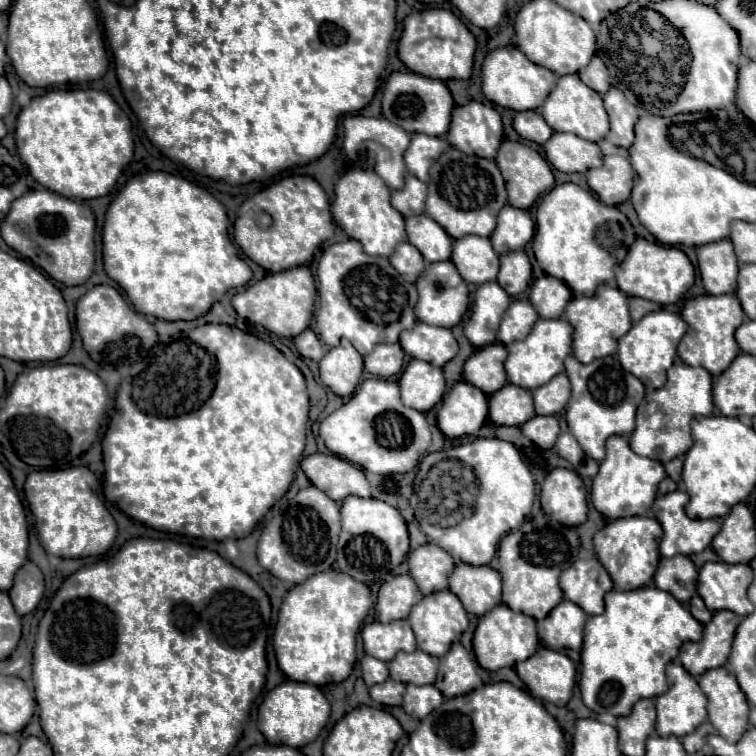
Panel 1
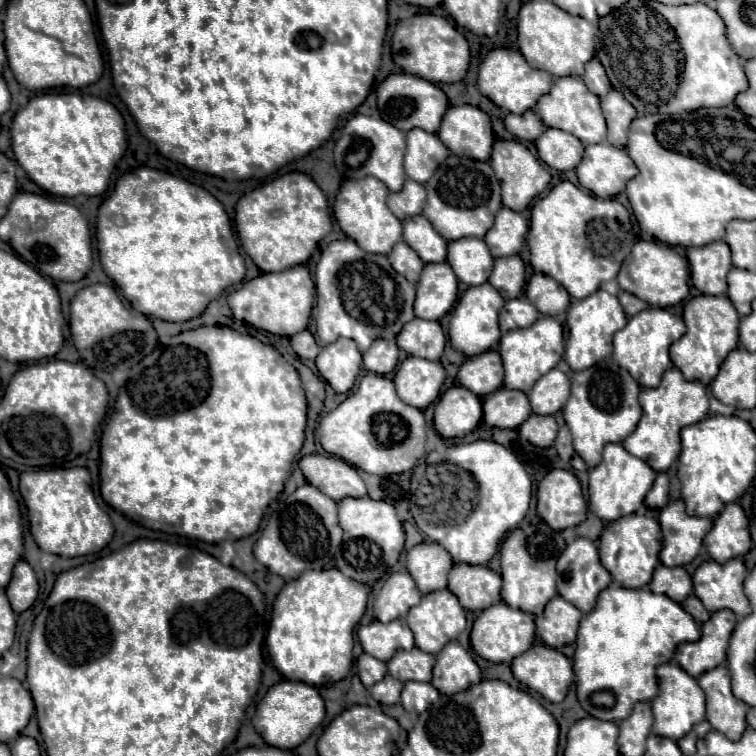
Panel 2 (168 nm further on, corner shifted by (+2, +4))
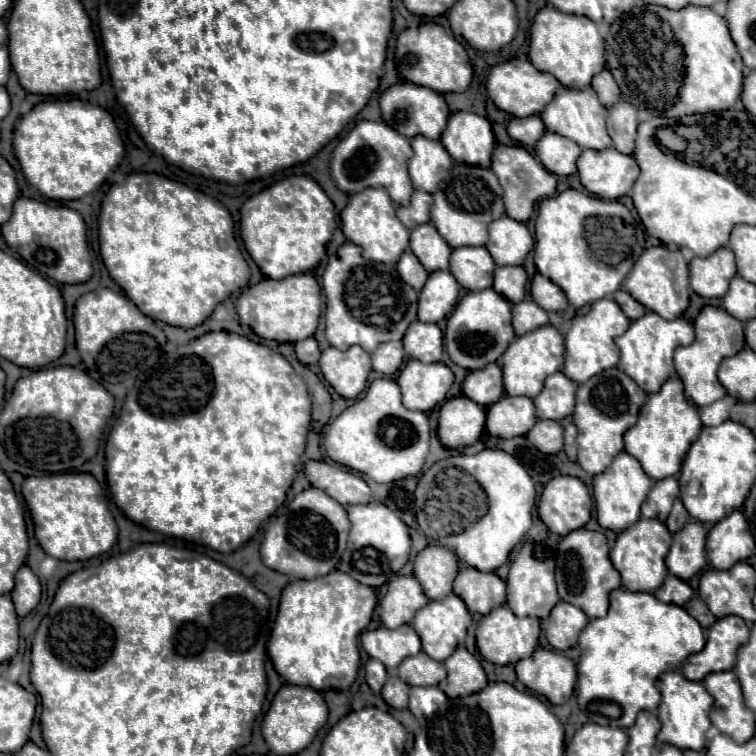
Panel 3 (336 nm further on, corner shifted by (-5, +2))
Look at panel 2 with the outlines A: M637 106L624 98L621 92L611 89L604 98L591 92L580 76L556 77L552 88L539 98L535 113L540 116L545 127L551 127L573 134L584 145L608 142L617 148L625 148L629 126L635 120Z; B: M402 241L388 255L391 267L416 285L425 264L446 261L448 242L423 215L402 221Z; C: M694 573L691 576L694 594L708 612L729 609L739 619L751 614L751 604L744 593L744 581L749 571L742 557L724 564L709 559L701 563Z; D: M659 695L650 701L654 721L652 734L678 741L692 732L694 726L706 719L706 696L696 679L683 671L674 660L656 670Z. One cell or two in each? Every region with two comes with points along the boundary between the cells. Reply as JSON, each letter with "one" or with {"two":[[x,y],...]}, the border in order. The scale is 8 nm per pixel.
{"A":{"two":[[600,98],[599,107],[605,121],[606,140]]},"B":{"two":[[402,241],[415,252],[425,263]]},"C":"one","D":"one"}

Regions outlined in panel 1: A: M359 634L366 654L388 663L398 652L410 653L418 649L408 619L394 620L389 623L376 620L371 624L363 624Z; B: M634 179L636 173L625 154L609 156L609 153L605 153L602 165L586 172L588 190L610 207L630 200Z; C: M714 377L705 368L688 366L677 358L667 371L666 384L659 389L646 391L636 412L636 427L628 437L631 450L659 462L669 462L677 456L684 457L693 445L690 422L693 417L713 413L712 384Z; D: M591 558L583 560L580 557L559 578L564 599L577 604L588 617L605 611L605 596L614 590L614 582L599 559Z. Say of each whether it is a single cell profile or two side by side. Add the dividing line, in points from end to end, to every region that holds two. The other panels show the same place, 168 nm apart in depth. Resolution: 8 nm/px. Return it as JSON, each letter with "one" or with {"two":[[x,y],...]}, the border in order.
{"A":"one","B":"one","C":"one","D":"one"}

